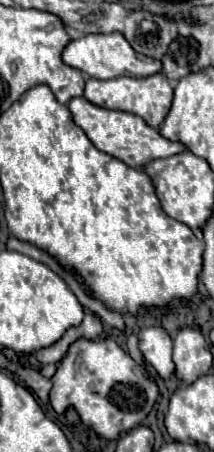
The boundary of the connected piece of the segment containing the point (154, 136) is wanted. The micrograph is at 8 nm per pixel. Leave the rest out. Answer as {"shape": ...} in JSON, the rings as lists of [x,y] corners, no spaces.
{"shape":[[[74,97],[68,103],[68,109],[74,117],[74,123],[78,127],[84,129],[84,133],[88,135],[88,139],[100,149],[106,151],[110,155],[114,155],[116,159],[124,161],[128,167],[134,169],[142,169],[146,167],[150,161],[154,159],[162,159],[162,157],[172,157],[178,155],[182,151],[186,151],[186,147],[178,141],[170,141],[166,137],[160,135],[158,129],[150,127],[142,117],[134,115],[134,113],[126,113],[126,111],[110,111],[110,109],[102,109],[98,105],[92,105],[90,101],[86,101],[84,97]]]}

